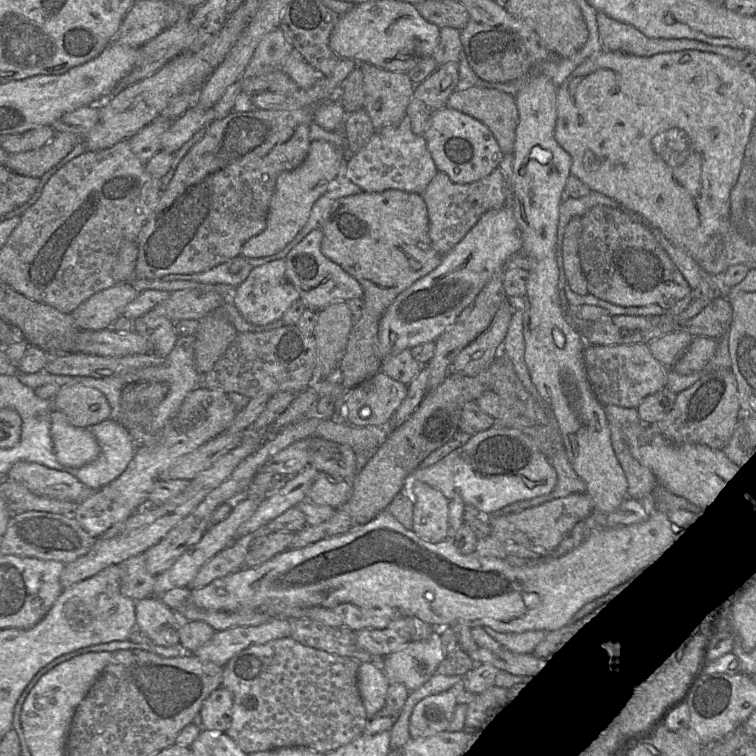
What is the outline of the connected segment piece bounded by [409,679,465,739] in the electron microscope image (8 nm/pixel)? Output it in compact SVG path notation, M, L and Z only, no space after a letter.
M463 679L447 691L430 695L413 708L409 721L411 739L425 738L448 730L457 703L457 695L465 690Z

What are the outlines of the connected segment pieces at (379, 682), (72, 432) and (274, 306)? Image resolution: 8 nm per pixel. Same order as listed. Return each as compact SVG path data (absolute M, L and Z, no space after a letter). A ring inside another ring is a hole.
M361 663L358 668L358 691L368 717L386 705L390 681L382 668L372 663Z
M52 410L50 434L56 458L64 466L79 468L100 454L93 434L87 428L72 425L61 411Z
M284 259L275 260L255 267L247 278L236 287L231 302L242 317L250 324L267 325L282 318L290 306L300 299L296 288L286 277Z

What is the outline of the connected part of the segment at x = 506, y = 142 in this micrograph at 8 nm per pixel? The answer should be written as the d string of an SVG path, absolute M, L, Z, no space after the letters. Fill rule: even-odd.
M469 87L453 92L447 106L485 124L492 131L504 154L506 149L512 147L519 124L514 95L494 88Z

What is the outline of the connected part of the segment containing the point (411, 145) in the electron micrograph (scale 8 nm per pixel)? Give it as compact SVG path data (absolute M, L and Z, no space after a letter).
M407 115L392 128L376 130L359 152L348 157L346 165L347 177L363 192L369 193L398 189L421 194L437 172L425 137L413 133Z

